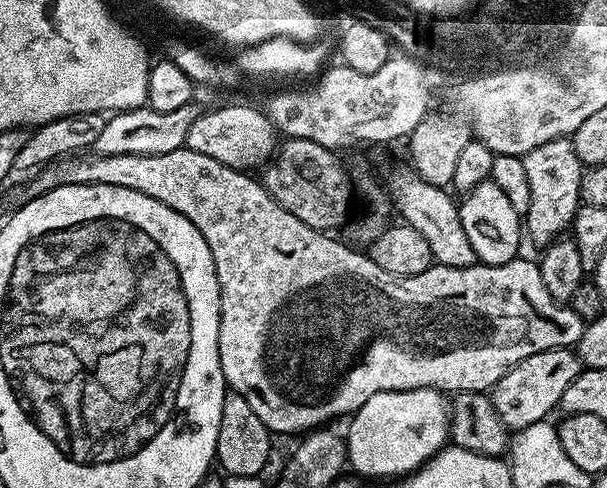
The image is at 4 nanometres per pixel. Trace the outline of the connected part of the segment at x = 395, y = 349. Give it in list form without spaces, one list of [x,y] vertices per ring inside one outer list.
[[[184,146],[176,149],[172,153],[156,153],[155,155],[132,155],[130,153],[120,153],[119,155],[100,155],[91,154],[89,157],[67,157],[61,161],[55,162],[53,165],[47,166],[45,169],[39,170],[33,176],[34,179],[30,183],[31,196],[42,195],[46,191],[52,190],[54,187],[63,187],[65,183],[99,183],[100,185],[120,185],[124,189],[136,189],[136,193],[144,193],[148,197],[156,197],[156,201],[160,201],[164,205],[168,205],[168,209],[176,209],[176,213],[180,213],[184,217],[188,217],[188,221],[192,221],[192,225],[196,225],[196,229],[200,229],[200,237],[204,237],[204,241],[208,241],[208,249],[212,253],[212,261],[216,265],[216,277],[220,285],[220,293],[222,294],[222,312],[220,313],[220,333],[218,334],[218,348],[220,349],[220,369],[226,378],[226,385],[229,390],[240,393],[240,397],[244,397],[244,401],[248,401],[248,405],[252,405],[252,409],[256,412],[256,417],[260,417],[260,421],[264,421],[264,425],[271,431],[282,435],[294,435],[309,432],[311,429],[319,428],[328,419],[334,419],[337,415],[349,416],[357,411],[360,405],[364,405],[364,401],[368,401],[368,397],[372,397],[381,391],[407,391],[408,389],[420,389],[421,387],[432,387],[436,391],[443,393],[457,393],[459,391],[481,391],[489,392],[500,381],[500,377],[504,377],[504,373],[508,373],[508,369],[512,369],[520,361],[524,361],[524,357],[532,357],[532,353],[540,353],[544,349],[556,349],[557,347],[573,348],[582,336],[584,320],[578,316],[570,305],[557,303],[552,297],[552,293],[548,293],[548,288],[544,285],[544,277],[540,277],[540,269],[535,260],[519,257],[508,261],[504,265],[475,265],[472,267],[439,267],[437,265],[424,269],[424,273],[416,273],[412,277],[400,277],[388,273],[384,269],[380,269],[380,265],[376,265],[376,261],[372,261],[369,254],[365,250],[359,249],[357,246],[349,247],[346,243],[341,243],[338,239],[333,239],[333,234],[317,231],[308,225],[304,225],[304,221],[300,221],[300,217],[292,217],[292,213],[288,213],[288,209],[284,209],[275,199],[272,198],[265,187],[257,178],[254,179],[253,174],[247,173],[245,170],[237,167],[229,167],[220,161],[216,161],[212,157],[204,157],[204,153],[196,153],[190,147]]]

